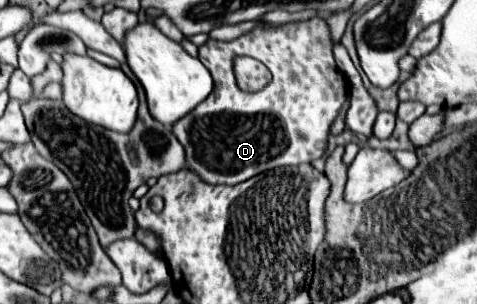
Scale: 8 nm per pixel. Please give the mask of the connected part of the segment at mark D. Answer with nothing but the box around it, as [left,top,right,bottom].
[174,18,350,184]

